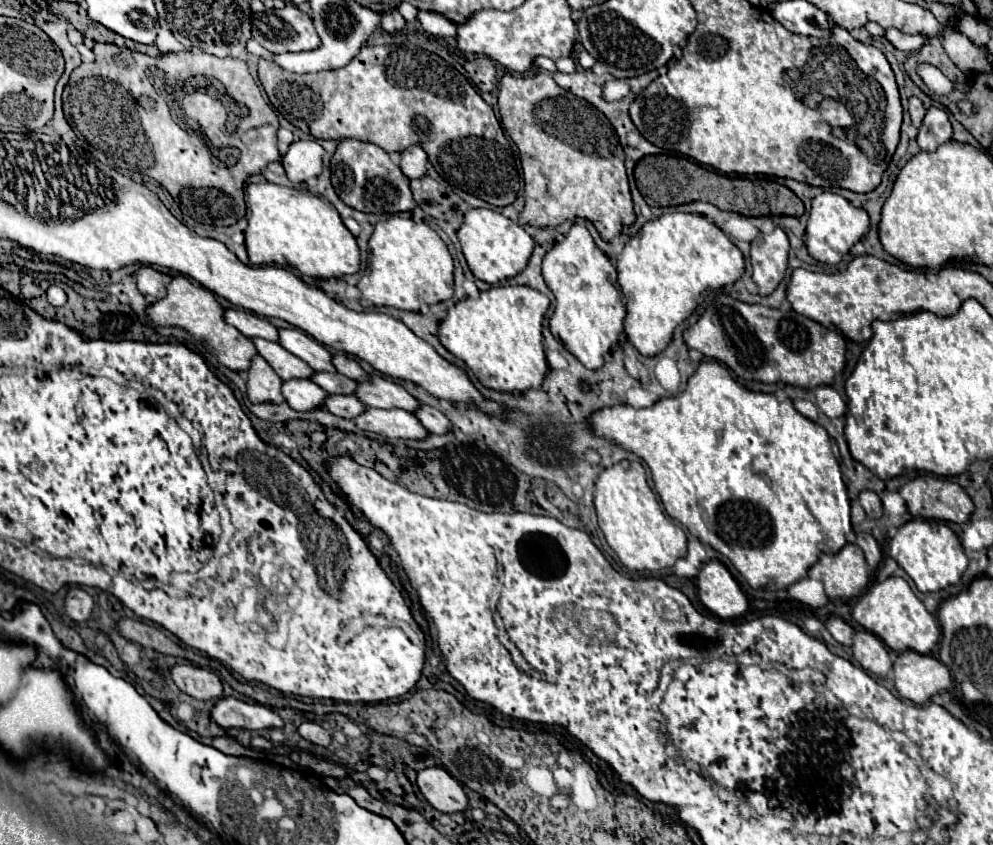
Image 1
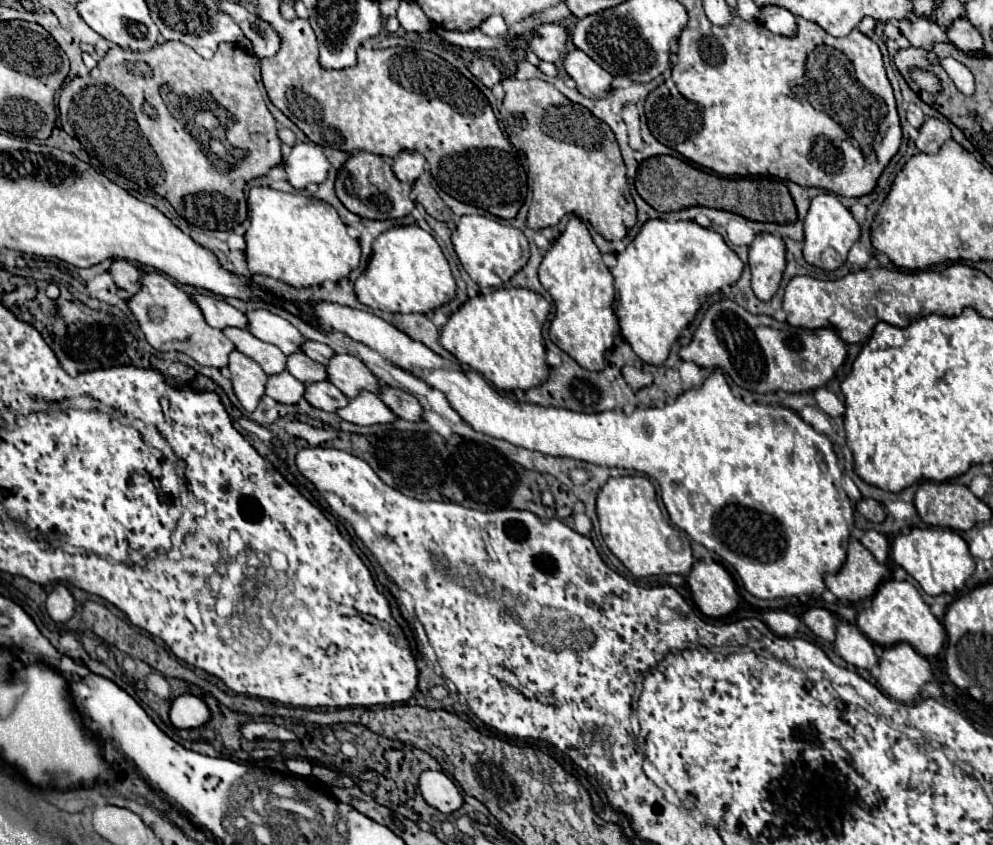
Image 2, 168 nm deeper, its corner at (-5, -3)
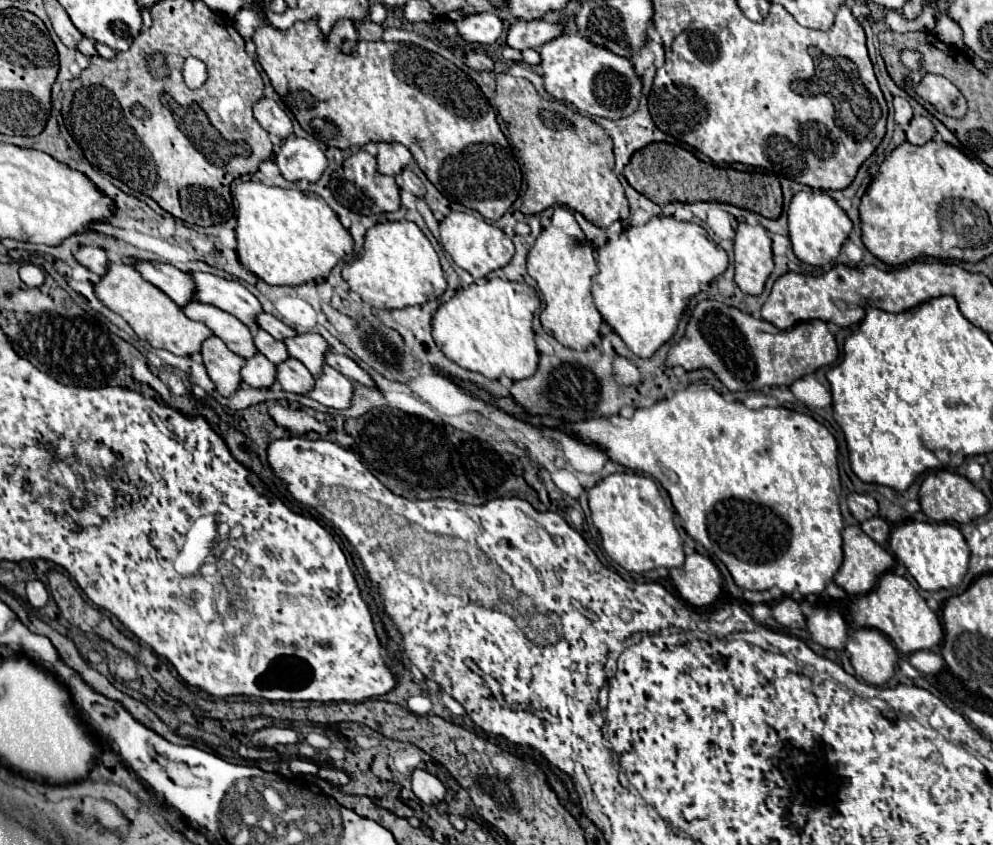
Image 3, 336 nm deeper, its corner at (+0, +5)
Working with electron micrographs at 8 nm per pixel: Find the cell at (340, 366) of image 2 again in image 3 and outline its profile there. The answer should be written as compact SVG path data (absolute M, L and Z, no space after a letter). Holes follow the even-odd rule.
M296 333L294 337L286 337L284 345L286 345L288 355L298 359L314 377L322 373L324 353L330 349L322 335L318 335L318 333Z

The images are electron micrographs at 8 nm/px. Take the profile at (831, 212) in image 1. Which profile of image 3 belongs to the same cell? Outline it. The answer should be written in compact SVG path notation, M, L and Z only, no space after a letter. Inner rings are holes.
M820 189L800 191L794 195L788 207L788 233L792 241L794 255L814 267L822 267L838 257L842 243L846 241L848 233L852 231L852 221L848 215L836 205L832 197L828 197Z

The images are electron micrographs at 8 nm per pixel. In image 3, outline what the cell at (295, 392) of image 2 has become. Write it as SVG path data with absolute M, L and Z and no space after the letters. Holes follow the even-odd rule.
M256 353L252 359L246 359L244 367L240 369L240 377L250 387L270 387L276 381L276 365L264 359L264 355Z

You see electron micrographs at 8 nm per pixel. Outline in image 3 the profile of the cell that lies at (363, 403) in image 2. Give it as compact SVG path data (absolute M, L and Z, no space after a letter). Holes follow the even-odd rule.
M326 365L324 371L318 377L314 377L314 389L308 393L308 397L326 407L346 409L350 407L352 393L352 381Z

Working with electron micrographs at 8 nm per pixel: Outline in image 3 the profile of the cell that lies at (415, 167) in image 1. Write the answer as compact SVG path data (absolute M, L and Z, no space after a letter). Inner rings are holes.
M378 143L376 161L380 173L398 175L412 161L412 153L400 143Z

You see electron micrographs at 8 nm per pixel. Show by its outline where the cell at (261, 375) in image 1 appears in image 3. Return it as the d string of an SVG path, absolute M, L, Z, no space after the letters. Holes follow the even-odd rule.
M208 337L200 347L200 355L204 359L208 377L216 385L216 391L224 397L232 395L242 381L240 369L244 365L244 359L232 353L218 337Z

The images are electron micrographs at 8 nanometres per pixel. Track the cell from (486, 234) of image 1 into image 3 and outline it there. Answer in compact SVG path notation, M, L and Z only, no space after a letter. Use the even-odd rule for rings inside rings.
M452 211L440 221L440 243L450 253L452 261L464 271L468 271L474 279L486 277L490 271L508 265L508 261L514 255L514 243L506 237L502 229L462 211Z

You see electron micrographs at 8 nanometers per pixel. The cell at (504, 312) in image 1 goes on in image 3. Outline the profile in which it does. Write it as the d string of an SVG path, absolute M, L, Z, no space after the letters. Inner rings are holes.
M492 279L482 285L472 283L438 307L432 317L432 337L448 359L468 371L482 373L486 379L526 379L538 367L532 331L532 317L538 307L538 293L526 283L508 279Z

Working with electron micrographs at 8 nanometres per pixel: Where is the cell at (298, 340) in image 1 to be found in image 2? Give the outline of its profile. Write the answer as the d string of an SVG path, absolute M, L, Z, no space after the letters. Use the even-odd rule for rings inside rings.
M257 309L247 313L249 331L271 345L277 345L285 355L303 353L303 343L307 341L287 319L279 317L269 309Z

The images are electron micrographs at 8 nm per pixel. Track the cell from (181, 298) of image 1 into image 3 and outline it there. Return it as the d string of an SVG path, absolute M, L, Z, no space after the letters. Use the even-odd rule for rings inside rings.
M110 261L106 273L94 283L94 295L110 311L122 315L142 341L148 341L158 349L168 349L174 355L198 353L202 341L212 337L212 331L204 323L188 319L172 299L168 299L158 287L152 287L136 269L126 263Z

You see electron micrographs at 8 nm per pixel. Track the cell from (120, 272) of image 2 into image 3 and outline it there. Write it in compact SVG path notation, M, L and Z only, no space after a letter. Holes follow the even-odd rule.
M82 245L76 253L74 253L74 259L84 265L86 269L90 269L92 273L96 275L104 275L106 273L106 265L108 265L108 257L104 253L104 249L100 247L86 247Z

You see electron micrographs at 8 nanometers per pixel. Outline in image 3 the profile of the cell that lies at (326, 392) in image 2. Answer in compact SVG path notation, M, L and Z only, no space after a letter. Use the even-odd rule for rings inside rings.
M288 357L284 363L276 365L276 383L284 391L306 395L314 387L314 377L298 359Z

